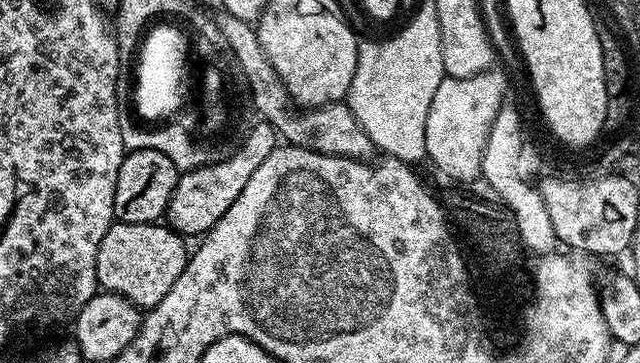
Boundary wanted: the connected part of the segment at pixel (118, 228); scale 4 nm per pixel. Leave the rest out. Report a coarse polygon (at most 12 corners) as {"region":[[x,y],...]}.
{"region":[[117,221],[97,284],[148,311],[191,256],[165,223]]}

